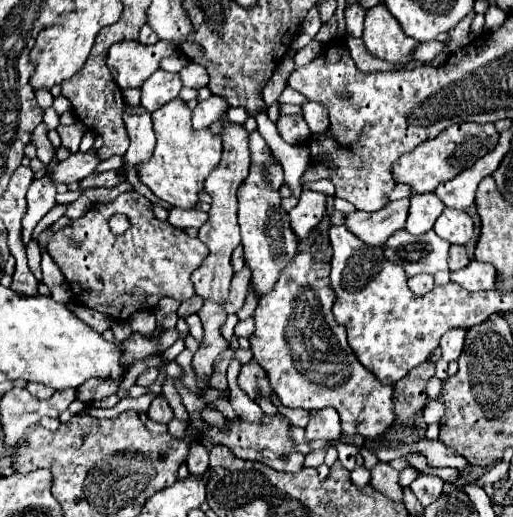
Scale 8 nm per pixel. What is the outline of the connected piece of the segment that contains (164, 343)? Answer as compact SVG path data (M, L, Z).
M176 329L173 330L168 330L167 332L164 332L161 334L160 339L159 339L159 345L158 348L160 351L164 352L167 350L174 342L178 339L185 339L188 336L181 336Z

